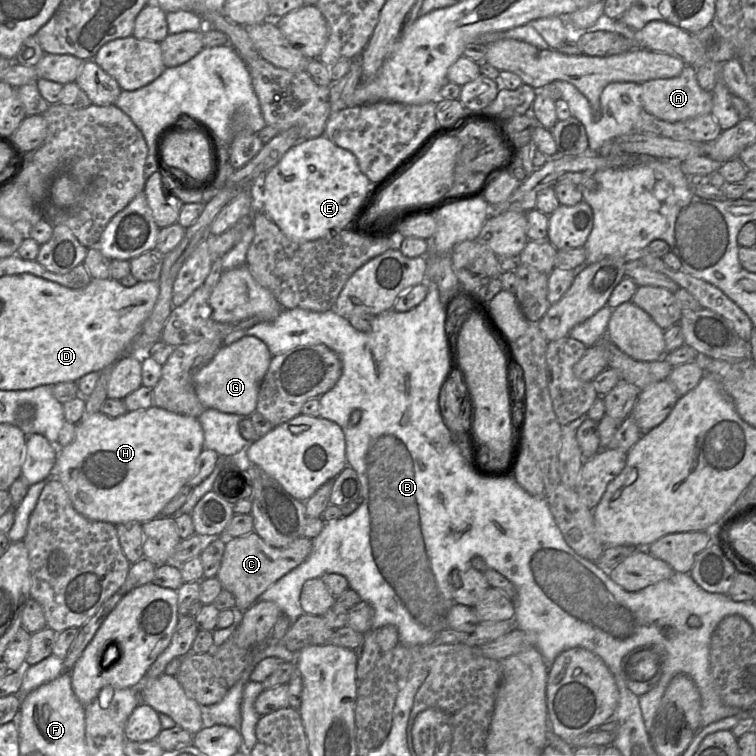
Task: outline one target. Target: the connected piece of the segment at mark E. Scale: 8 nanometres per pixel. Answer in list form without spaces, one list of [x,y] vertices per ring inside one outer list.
[[[321,135],[292,146],[281,160],[265,173],[260,180],[260,189],[254,192],[253,212],[263,211],[286,236],[295,241],[312,241],[348,229],[371,185],[371,181],[361,171],[355,155]]]

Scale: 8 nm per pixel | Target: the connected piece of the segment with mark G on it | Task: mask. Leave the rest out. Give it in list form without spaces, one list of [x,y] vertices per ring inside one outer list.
[[[244,336],[230,345],[222,345],[213,359],[193,378],[195,393],[199,401],[206,409],[249,417],[256,411],[259,388],[272,357],[267,345],[255,336]]]

